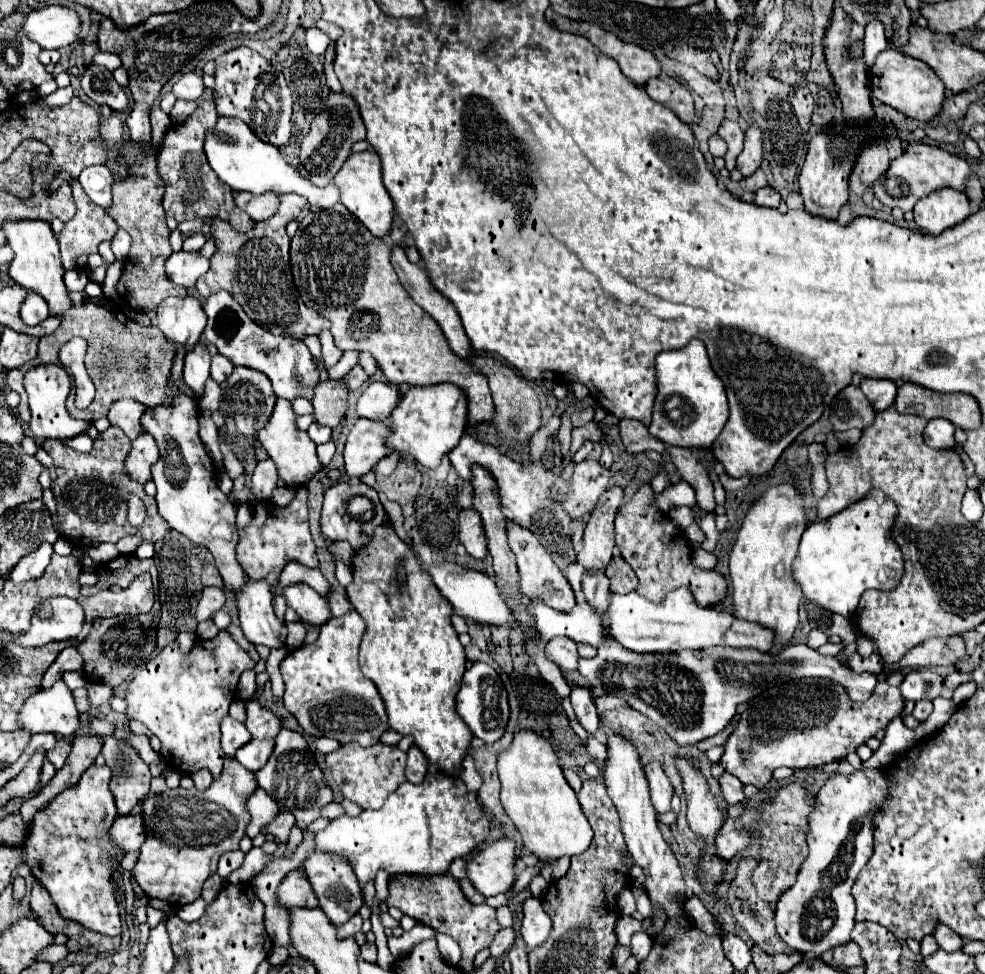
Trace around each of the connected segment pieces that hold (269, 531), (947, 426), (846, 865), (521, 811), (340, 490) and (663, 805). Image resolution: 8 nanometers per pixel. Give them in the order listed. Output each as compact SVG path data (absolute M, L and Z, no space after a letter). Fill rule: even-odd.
M259 500L253 506L251 524L239 532L237 560L249 578L265 578L271 590L275 590L279 572L283 570L287 560L299 560L309 568L317 568L319 562L315 554L315 544L307 528L307 504L291 502L289 506L279 508L271 500Z
M933 418L933 420L927 422L923 438L925 438L927 446L931 446L935 450L947 450L947 448L955 446L953 432L955 432L955 426L949 420Z
M859 768L847 776L833 774L825 786L817 792L815 812L811 814L809 826L811 832L807 834L809 856L803 862L803 868L797 874L797 882L779 898L775 908L775 924L777 934L781 940L801 954L815 954L817 958L839 946L849 942L849 934L855 924L855 900L851 896L851 888L861 872L861 868L869 862L873 852L873 818L887 802L891 786L891 772L889 768Z
M517 732L513 744L497 758L501 780L501 804L523 838L523 846L539 860L557 860L585 852L593 840L573 788L567 784L551 744L531 732Z
M341 482L331 486L325 492L325 500L323 500L323 512L321 512L321 532L325 536L327 542L335 542L335 540L347 540L353 550L363 548L365 544L369 544L373 532L377 526L381 526L385 522L385 510L377 498L377 492L373 488L369 488L363 482ZM355 496L365 496L371 502L371 508L367 512L361 514L353 514L349 510L349 500L353 500Z
M651 762L645 766L645 774L649 780L651 790L651 802L659 814L671 812L671 798L673 798L673 786L661 766L657 762Z

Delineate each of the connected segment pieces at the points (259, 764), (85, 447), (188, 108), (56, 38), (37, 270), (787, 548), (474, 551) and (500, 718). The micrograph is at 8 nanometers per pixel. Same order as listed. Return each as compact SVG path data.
M251 740L245 746L241 746L235 754L239 764L243 764L247 770L257 772L265 766L269 754L273 750L273 740Z
M81 432L81 434L73 436L73 438L61 440L61 442L63 442L63 444L67 444L69 448L73 448L73 450L81 450L81 452L89 452L89 450L91 450L91 446L93 446L93 440L91 440L85 432Z
M177 100L173 110L171 110L171 120L177 122L181 118L187 118L191 112L195 110L195 102L185 102L185 100Z
M65 6L31 10L23 22L23 34L41 48L63 48L77 40L79 16Z
M21 220L21 222L5 222L3 224L7 244L15 252L13 262L9 264L9 276L23 288L37 292L45 298L49 304L49 310L53 316L63 316L69 308L73 308L73 302L69 298L69 292L63 284L63 268L59 258L59 244L57 238L49 226L49 222L39 220Z
M789 484L773 486L753 502L729 556L733 616L757 622L773 630L775 632L773 648L789 644L799 624L801 590L793 580L791 562L797 556L797 546L803 530L805 530L805 504L799 492Z
M475 510L459 512L459 540L467 554L475 560L483 560L487 554L487 540L481 524L481 516Z
M475 662L465 672L461 690L457 694L457 714L471 728L471 732L485 744L493 744L503 736L509 722L509 700L507 700L507 690L491 664Z

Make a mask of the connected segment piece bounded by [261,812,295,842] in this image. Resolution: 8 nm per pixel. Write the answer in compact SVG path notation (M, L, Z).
M279 812L267 826L263 826L261 834L273 834L279 842L287 842L287 836L293 826L295 826L295 818L289 812Z

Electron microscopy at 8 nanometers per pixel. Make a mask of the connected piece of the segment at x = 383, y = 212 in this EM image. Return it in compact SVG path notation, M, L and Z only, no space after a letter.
M355 152L351 154L345 164L341 166L341 170L335 174L333 184L339 188L341 192L341 204L351 210L375 236L385 236L391 228L391 220L393 220L393 200L389 196L389 192L383 186L381 180L381 160L375 152Z

